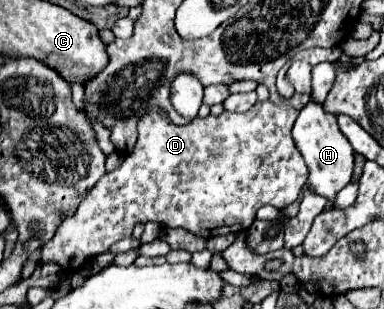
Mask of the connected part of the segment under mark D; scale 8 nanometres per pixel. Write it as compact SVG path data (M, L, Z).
M265 101L255 103L247 113L223 111L217 117L195 117L189 125L175 125L167 113L151 109L139 119L135 149L87 193L77 213L61 223L55 237L41 247L41 261L57 263L67 275L73 275L85 269L93 257L107 253L113 243L131 237L137 223L147 221L159 223L161 229L187 229L205 239L247 231L263 205L285 209L299 199L307 183L307 165L291 137L297 115L299 111L287 105L287 101L279 105Z

